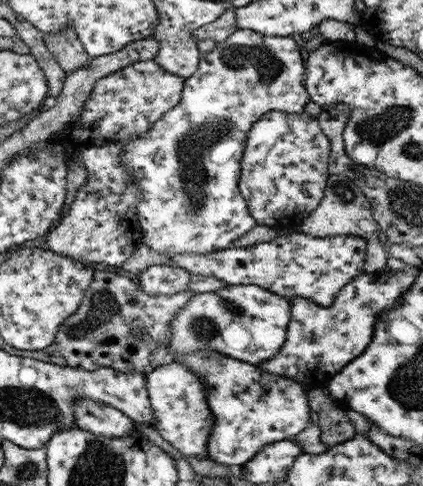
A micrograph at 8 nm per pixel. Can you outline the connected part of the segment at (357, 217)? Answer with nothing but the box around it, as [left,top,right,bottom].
[297,174,389,272]

